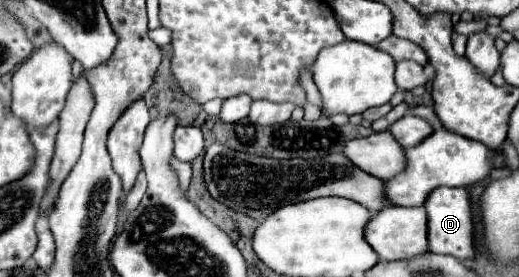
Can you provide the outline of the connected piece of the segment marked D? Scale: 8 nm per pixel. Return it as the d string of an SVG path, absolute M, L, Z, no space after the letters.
M437 188L429 194L427 202L429 216L429 248L435 254L449 254L459 260L467 260L475 256L475 224L473 224L473 208L471 194L467 188Z

